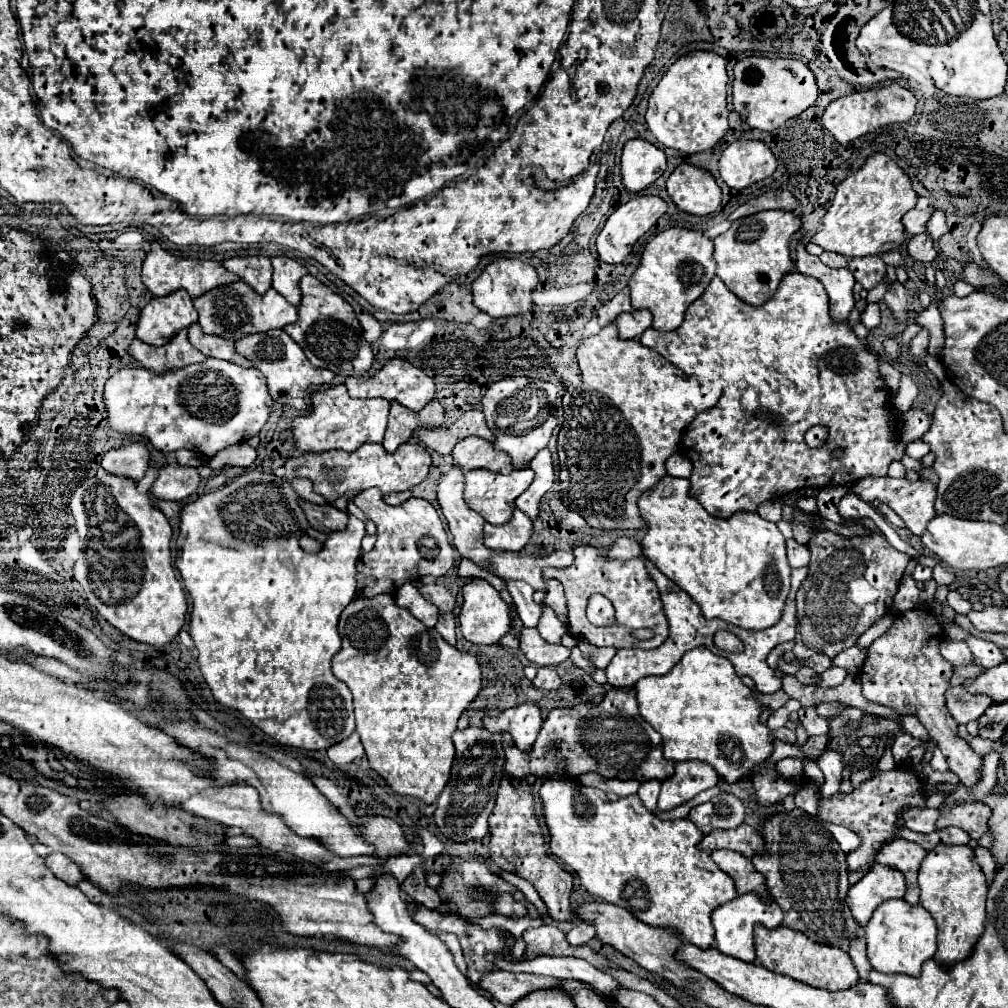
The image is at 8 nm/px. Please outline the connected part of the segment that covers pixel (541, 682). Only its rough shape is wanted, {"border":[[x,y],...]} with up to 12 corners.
{"border":[[549,666],[539,668],[533,686],[555,690],[559,674]]}

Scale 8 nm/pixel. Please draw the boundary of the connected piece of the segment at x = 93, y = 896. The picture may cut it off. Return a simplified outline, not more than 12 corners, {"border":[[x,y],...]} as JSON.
{"border":[[81,880],[78,888],[94,904],[101,904],[103,892],[88,880]]}

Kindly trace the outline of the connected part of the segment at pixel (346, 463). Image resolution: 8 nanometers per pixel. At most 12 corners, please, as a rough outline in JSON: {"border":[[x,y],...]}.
{"border":[[421,444],[305,452],[287,478],[309,478],[329,504],[349,490],[403,492],[429,474]]}

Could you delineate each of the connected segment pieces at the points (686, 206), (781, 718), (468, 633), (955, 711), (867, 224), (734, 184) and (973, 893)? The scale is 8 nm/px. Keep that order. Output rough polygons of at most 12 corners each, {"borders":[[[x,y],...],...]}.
{"borders":[[[679,164],[667,192],[679,210],[711,214],[721,204],[715,178]],[[787,700],[767,721],[773,734],[787,722],[791,712],[801,708],[797,700]],[[481,578],[463,586],[461,636],[497,644],[511,628],[509,606]],[[965,686],[945,692],[945,706],[957,724],[979,720],[993,704]],[[875,152],[811,242],[847,258],[905,238],[909,176]],[[737,140],[719,158],[729,188],[747,188],[777,168],[761,140]],[[939,844],[919,868],[941,964],[985,930],[987,880],[969,844]]]}

